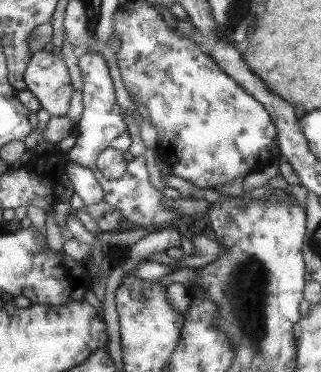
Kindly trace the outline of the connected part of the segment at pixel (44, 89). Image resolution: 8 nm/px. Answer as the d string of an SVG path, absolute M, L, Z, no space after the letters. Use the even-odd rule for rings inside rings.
M50 50L33 54L25 81L51 117L67 116L75 90L70 68L62 54L54 55Z

